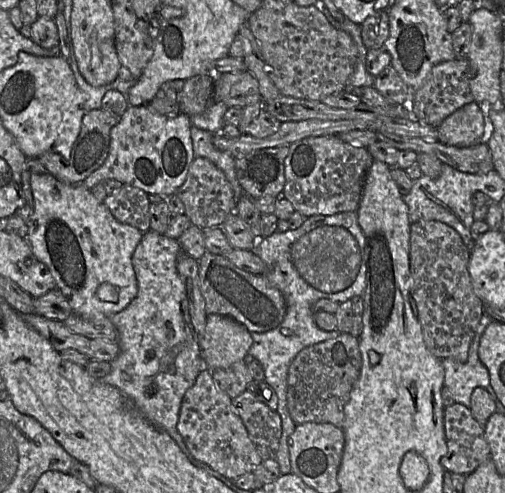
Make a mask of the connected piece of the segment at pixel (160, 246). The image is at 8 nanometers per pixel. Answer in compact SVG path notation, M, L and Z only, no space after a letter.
M154 231L143 233L133 255L138 293L122 311L111 314L108 319L118 331L119 354L111 361L111 371L101 380L118 388L134 407L151 423L164 430L189 458L198 462L189 452L182 436L177 431L181 402L185 392L194 384L200 372L207 369L201 356L198 335L185 320L181 302L186 298L186 288L177 272L177 260L183 253L177 240Z

